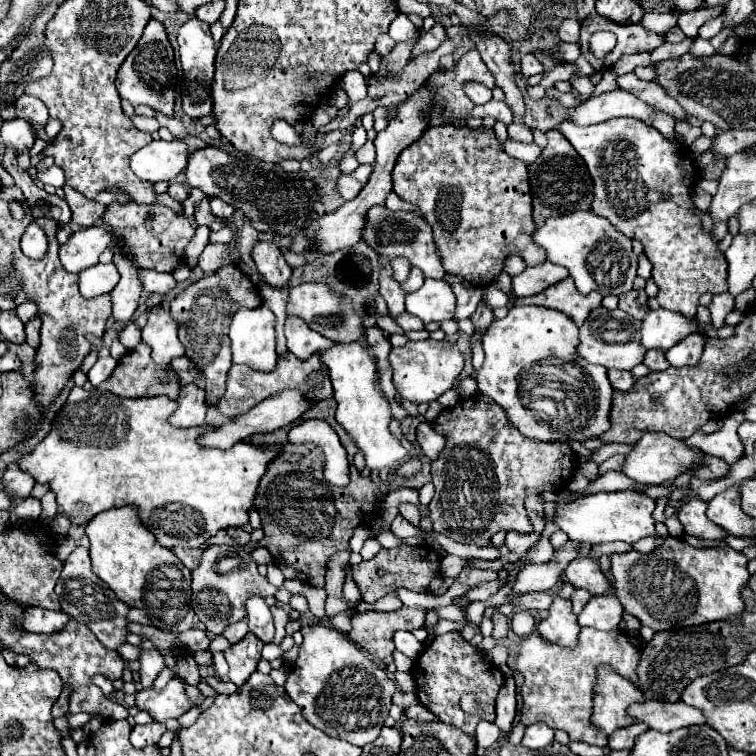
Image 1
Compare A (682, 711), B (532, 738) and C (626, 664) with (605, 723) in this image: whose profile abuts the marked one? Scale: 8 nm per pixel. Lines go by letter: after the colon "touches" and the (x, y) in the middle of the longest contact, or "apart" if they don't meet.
A: touches (631, 705)
B: apart
C: touches (593, 692)

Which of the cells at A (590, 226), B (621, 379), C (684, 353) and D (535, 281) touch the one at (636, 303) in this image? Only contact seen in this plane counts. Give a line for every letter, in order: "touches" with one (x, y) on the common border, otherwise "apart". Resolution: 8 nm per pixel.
A: touches (625, 291)
B: apart
C: apart
D: apart

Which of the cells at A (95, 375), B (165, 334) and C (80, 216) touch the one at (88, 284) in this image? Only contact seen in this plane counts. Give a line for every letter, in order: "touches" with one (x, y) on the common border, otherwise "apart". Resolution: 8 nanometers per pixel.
A: apart
B: apart
C: apart

